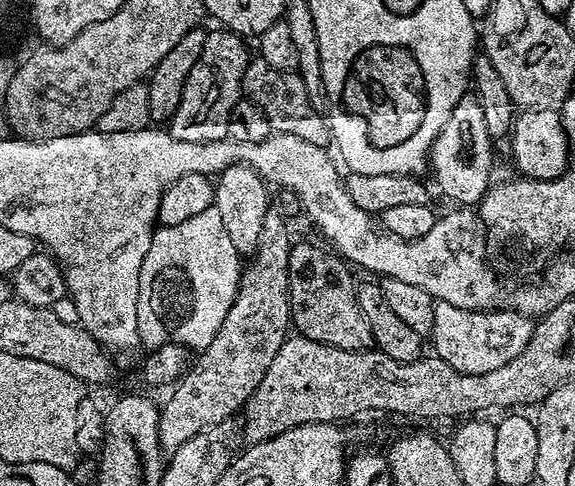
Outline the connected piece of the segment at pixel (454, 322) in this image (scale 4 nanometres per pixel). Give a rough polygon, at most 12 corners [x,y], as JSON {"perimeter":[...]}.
{"perimeter":[[434,305],[432,352],[477,376],[508,366],[535,321]]}

